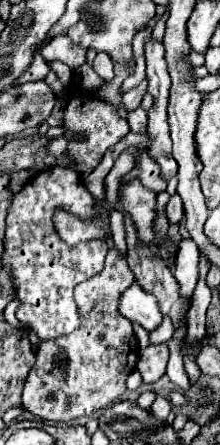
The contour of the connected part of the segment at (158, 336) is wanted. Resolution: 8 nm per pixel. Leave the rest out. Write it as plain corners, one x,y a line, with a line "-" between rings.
163,318
163,322
159,324
159,328
155,328
155,330
149,332
149,344
163,344
163,342
167,342
173,336
173,332
175,332
175,328
173,328
171,320

